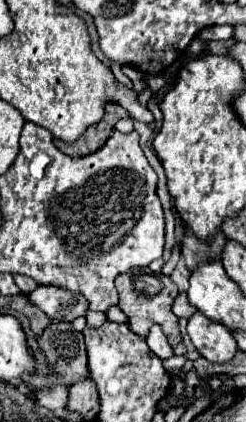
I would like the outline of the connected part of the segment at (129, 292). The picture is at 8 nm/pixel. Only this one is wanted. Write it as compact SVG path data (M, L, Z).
M136 267L116 277L116 289L120 295L120 309L126 313L128 325L136 335L146 337L152 325L160 325L172 347L176 347L182 341L182 335L178 329L178 317L172 313L172 303L174 303L174 297L178 295L178 287L170 277L162 273L154 273L148 267Z

